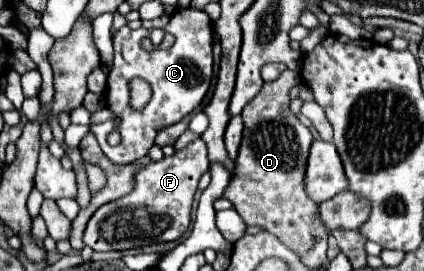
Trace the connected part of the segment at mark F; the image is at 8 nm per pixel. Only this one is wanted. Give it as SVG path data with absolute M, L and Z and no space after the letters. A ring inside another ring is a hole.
M203 140L189 143L181 152L175 152L173 156L163 158L161 162L151 162L137 174L137 186L131 194L97 208L85 228L83 242L95 252L105 252L139 248L153 242L157 244L179 240L189 228L193 194L209 166L207 147Z

